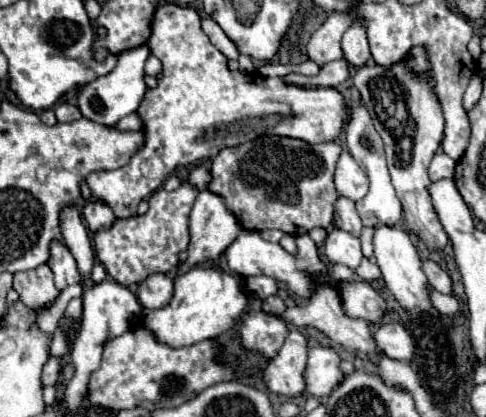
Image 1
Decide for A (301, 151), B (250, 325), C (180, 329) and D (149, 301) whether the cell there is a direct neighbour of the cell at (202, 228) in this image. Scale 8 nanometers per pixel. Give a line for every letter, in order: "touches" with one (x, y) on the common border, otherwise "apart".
A: touches (223, 200)
B: apart
C: touches (198, 265)
D: apart

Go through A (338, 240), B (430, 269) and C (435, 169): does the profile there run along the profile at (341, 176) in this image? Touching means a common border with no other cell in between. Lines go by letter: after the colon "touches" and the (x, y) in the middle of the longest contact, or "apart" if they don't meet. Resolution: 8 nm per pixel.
A: apart
B: apart
C: apart

